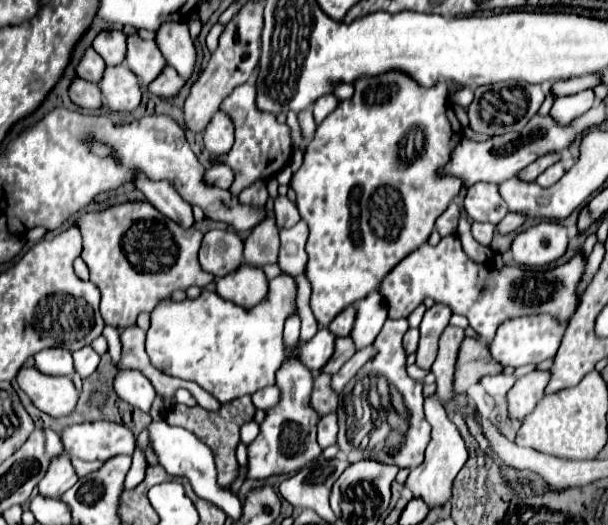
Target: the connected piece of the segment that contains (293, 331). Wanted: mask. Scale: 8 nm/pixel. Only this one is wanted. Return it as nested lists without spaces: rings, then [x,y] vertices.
[[[293,314],[291,318],[287,318],[287,322],[285,322],[285,342],[287,342],[287,346],[295,346],[295,342],[299,340],[299,326],[301,326],[299,314]]]

